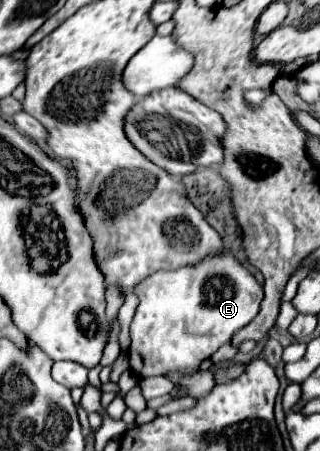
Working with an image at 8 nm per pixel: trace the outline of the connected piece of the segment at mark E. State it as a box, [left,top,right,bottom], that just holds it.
[129,251,263,377]

